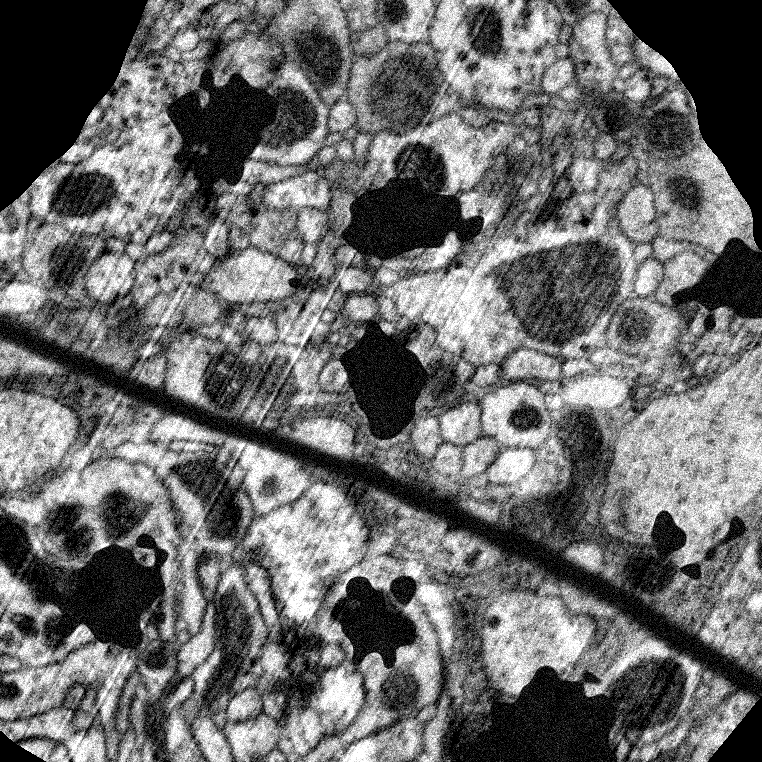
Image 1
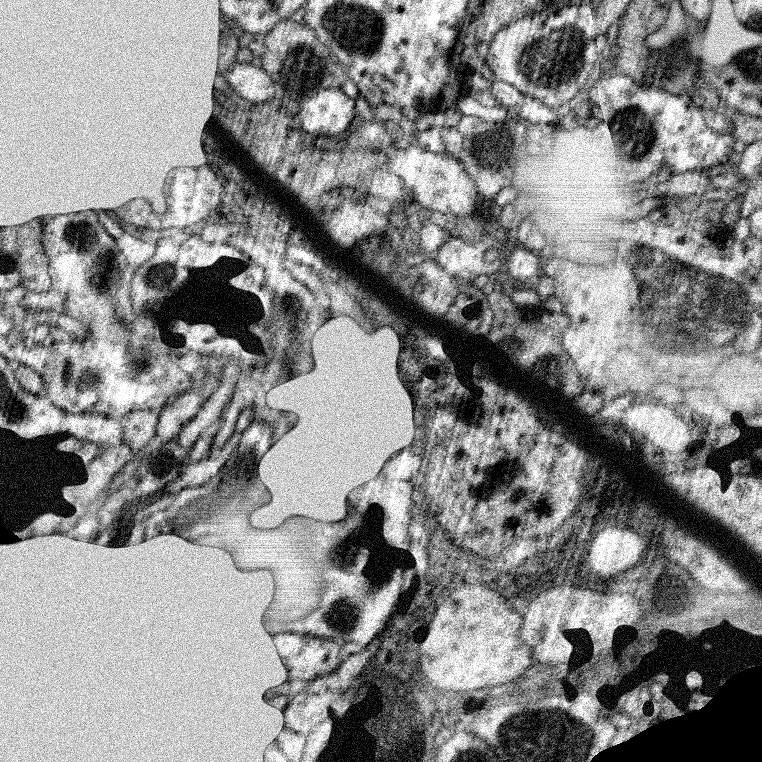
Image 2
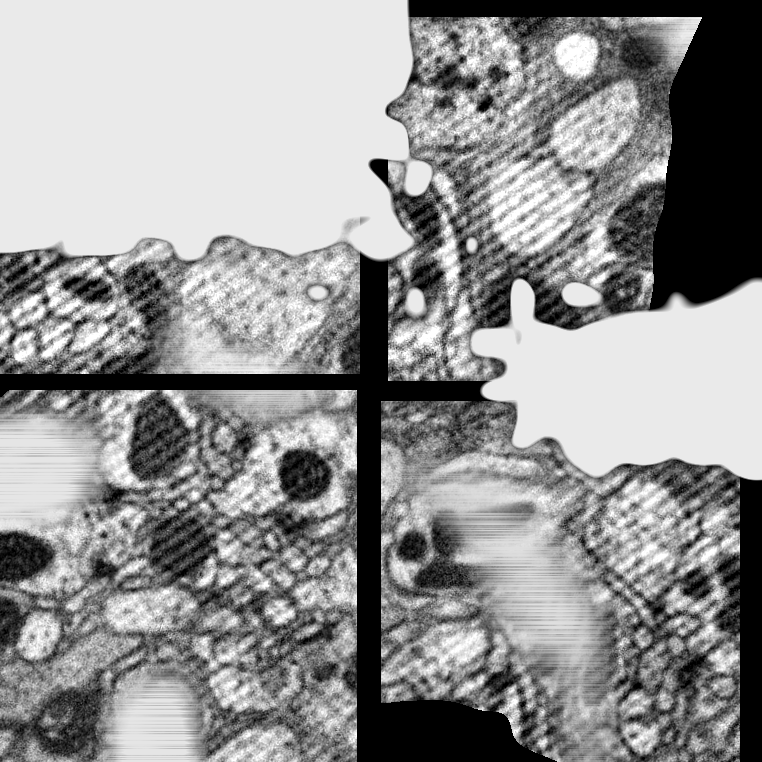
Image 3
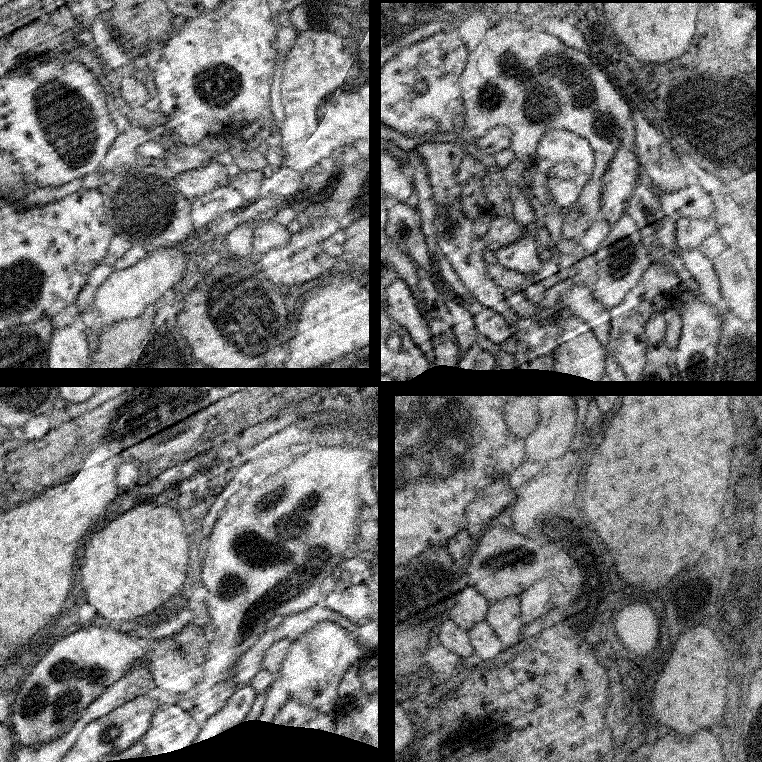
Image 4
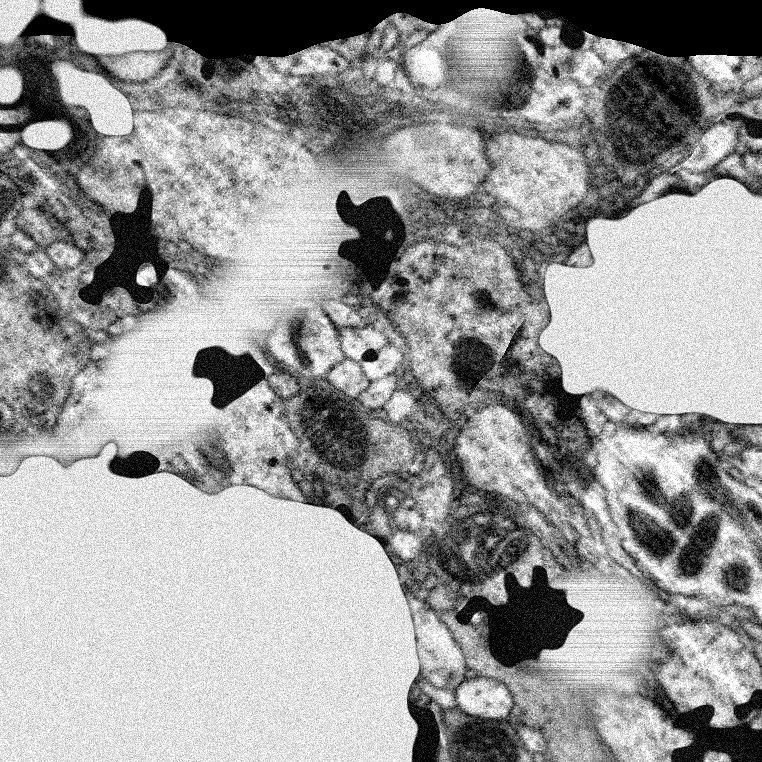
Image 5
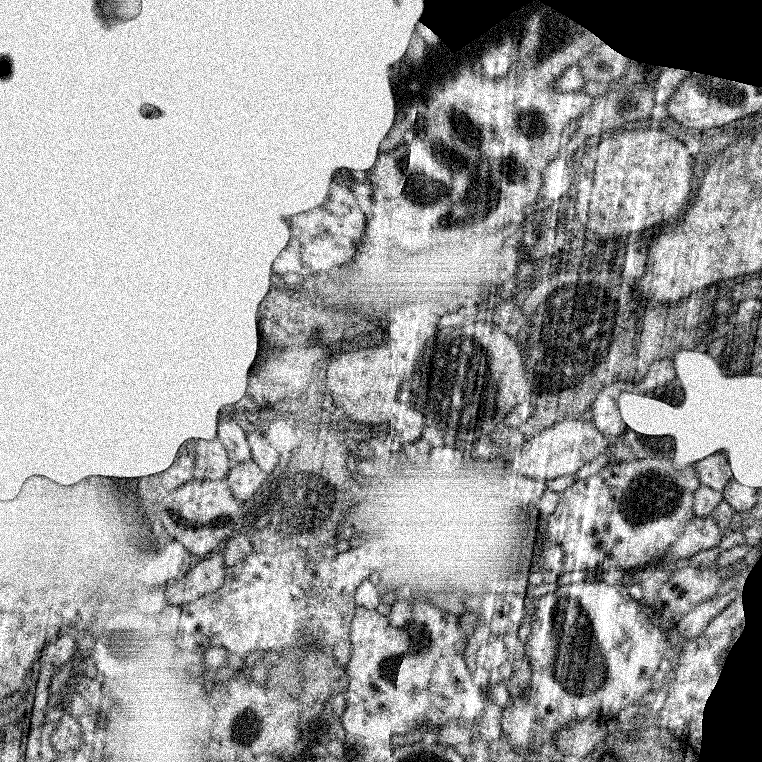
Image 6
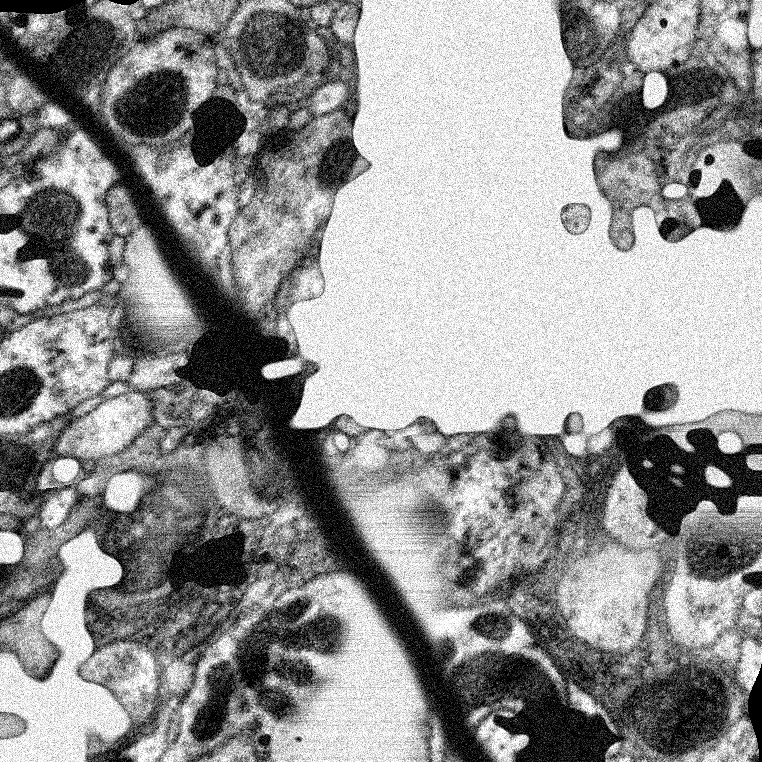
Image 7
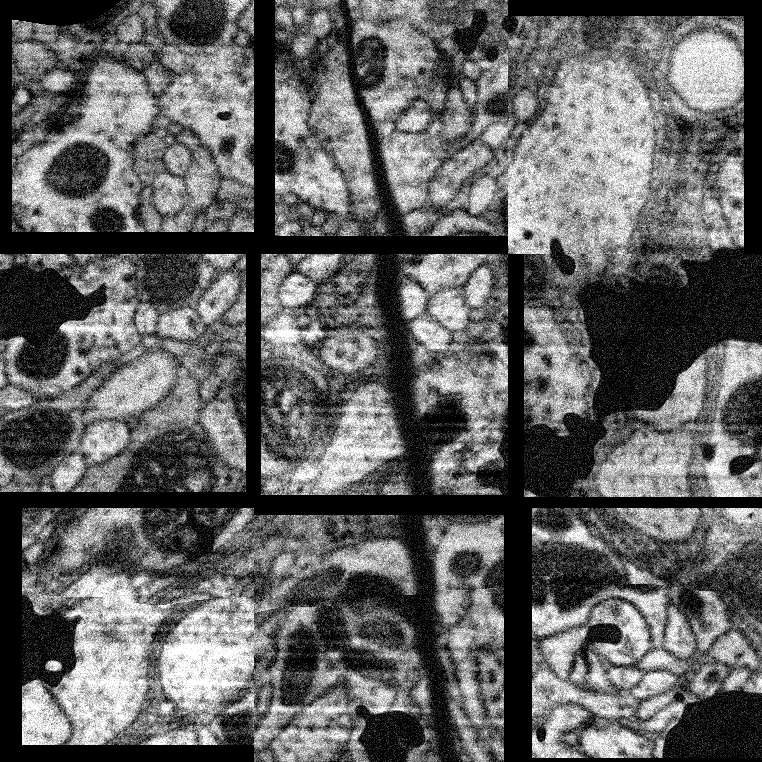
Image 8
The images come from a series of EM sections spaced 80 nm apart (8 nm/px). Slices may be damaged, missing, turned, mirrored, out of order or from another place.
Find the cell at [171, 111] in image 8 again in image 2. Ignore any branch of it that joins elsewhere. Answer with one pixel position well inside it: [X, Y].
[629, 135]

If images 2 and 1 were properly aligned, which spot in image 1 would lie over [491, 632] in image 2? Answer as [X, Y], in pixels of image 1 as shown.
[538, 625]

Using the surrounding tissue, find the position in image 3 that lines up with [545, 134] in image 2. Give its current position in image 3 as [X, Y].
[208, 504]

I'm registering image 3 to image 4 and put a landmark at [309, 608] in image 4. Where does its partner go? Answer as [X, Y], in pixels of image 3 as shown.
[470, 604]

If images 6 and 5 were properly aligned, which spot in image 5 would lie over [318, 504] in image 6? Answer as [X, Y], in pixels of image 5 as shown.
[341, 455]

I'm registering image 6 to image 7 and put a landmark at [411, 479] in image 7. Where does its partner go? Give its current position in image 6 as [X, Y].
[252, 400]

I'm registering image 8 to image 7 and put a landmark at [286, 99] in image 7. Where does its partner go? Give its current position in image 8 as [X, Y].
[331, 3]

